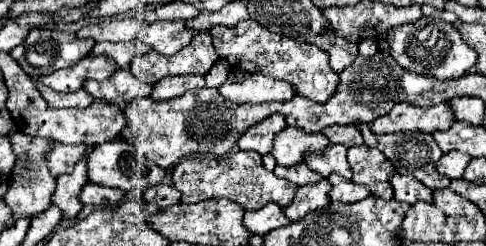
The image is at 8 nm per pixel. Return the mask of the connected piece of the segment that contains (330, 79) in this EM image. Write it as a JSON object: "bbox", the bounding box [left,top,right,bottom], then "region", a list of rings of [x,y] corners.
{"bbox":[210,20,340,102],"region":[[[240,20],[236,26],[214,26],[210,34],[214,38],[216,52],[220,52],[220,58],[228,60],[234,68],[266,74],[276,80],[286,80],[294,86],[298,96],[316,102],[326,102],[338,88],[340,80],[338,74],[332,72],[328,66],[328,54],[324,54],[314,44],[306,44],[286,38],[282,34],[274,34],[254,20]]]}

